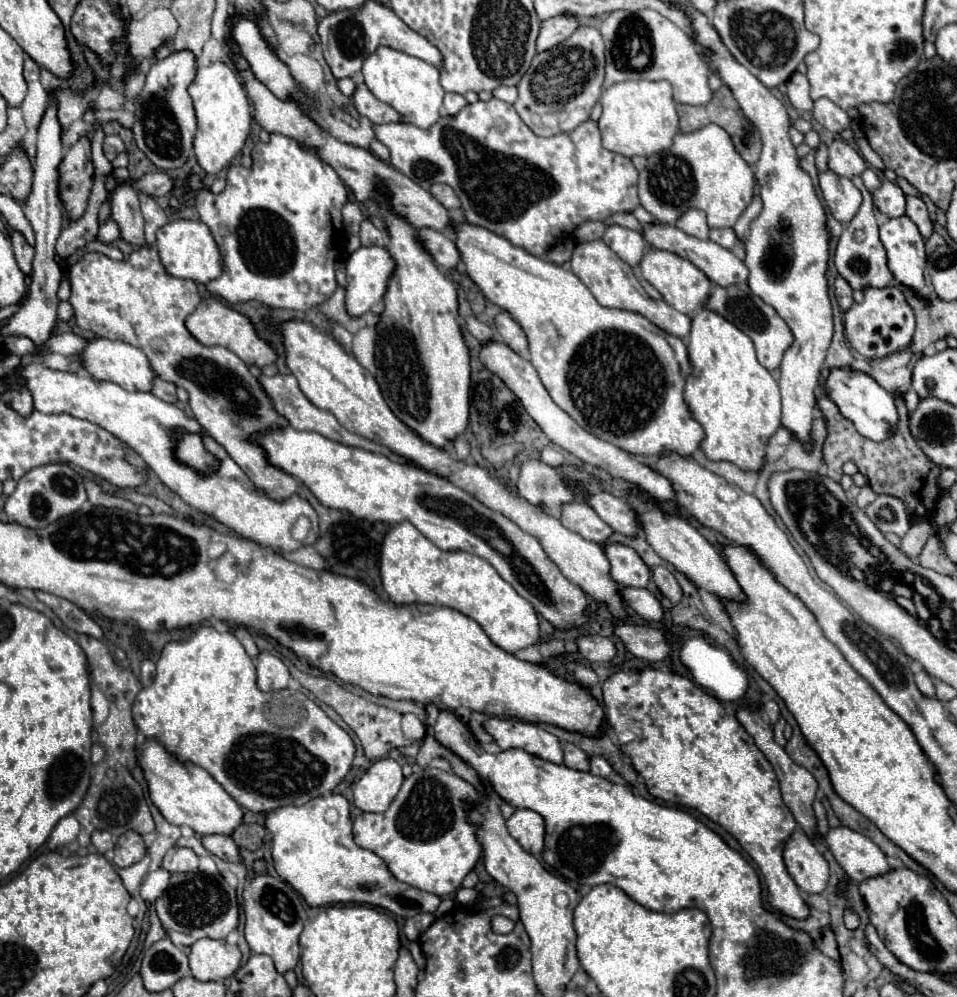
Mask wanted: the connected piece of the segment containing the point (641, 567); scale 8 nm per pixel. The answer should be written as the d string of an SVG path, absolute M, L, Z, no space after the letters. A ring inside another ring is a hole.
M608 544L604 550L612 566L610 574L620 586L646 588L650 584L650 568L642 562L636 550L622 544Z

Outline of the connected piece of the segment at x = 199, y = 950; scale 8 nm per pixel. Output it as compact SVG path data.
M202 938L192 944L190 972L196 980L222 980L232 976L242 960L238 946L230 946L224 940Z

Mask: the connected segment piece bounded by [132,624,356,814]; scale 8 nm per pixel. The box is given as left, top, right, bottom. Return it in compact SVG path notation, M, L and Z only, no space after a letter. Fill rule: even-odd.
M202 624L194 636L190 636L188 640L182 642L168 642L162 648L160 660L156 662L156 678L154 682L140 690L140 694L136 696L134 708L132 708L132 716L134 722L138 726L138 730L146 736L146 738L154 738L160 744L164 744L168 748L168 752L174 752L174 756L182 762L194 762L198 766L202 766L206 772L210 772L210 776L246 810L252 812L270 812L274 808L282 808L282 806L290 806L290 804L306 804L308 800L316 798L316 796L324 796L328 792L332 792L348 774L348 770L352 768L352 760L356 754L356 746L352 742L352 738L348 736L348 732L344 732L336 722L332 722L322 708L318 708L308 696L304 696L300 690L280 690L280 692L260 692L256 686L256 666L254 660L246 654L244 646L238 642L238 638L232 632L218 632L216 628Z

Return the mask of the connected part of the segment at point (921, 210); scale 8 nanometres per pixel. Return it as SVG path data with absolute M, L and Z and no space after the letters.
M906 196L906 216L918 226L922 238L930 238L930 234L934 232L934 224L928 216L928 210L926 210L926 204L916 198L916 196Z

